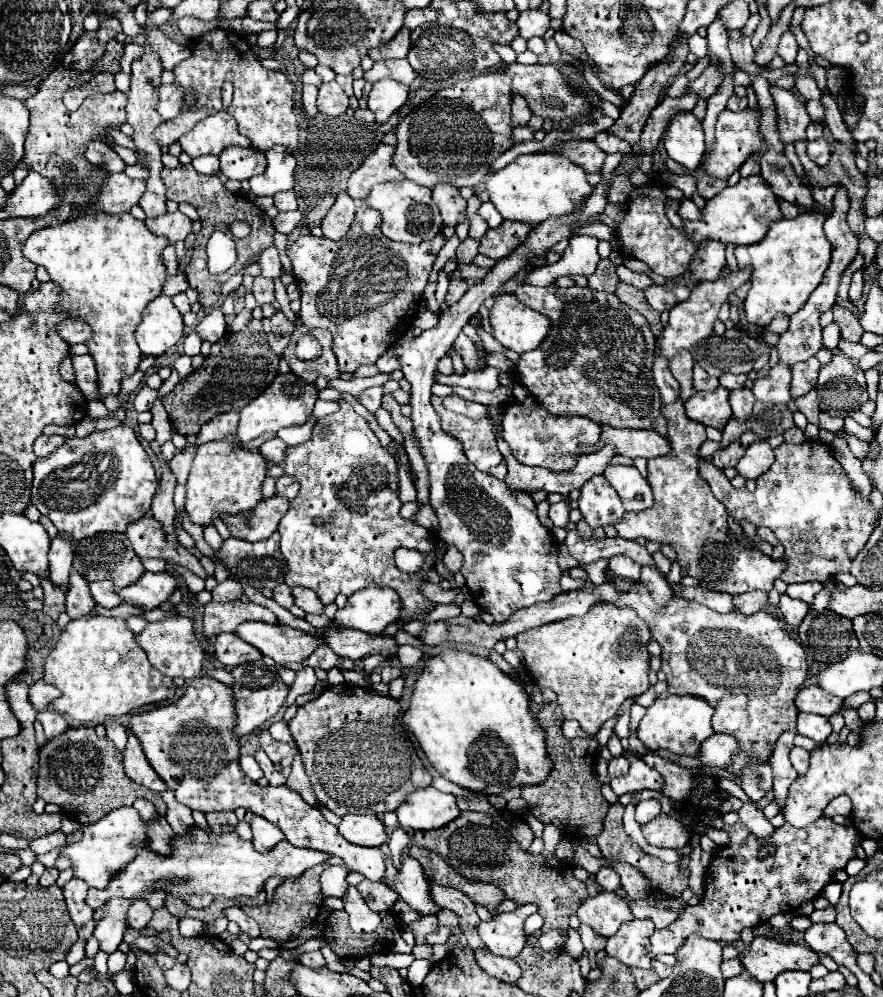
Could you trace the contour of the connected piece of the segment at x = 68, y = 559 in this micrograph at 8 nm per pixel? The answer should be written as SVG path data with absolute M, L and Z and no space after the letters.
M56 536L52 540L48 560L50 560L50 582L54 586L66 590L68 588L68 574L72 568L72 544L62 540L60 536Z

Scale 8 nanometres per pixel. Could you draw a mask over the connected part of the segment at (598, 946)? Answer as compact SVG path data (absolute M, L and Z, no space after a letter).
M580 924L578 934L582 936L582 944L584 944L586 950L604 950L606 938L604 936L596 936L596 932L592 932L592 928L588 928L586 924Z

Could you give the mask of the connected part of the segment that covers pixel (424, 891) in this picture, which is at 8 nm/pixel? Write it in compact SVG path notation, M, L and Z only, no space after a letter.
M408 854L402 858L402 870L398 872L396 882L392 884L392 890L422 916L440 912L440 908L436 908L436 902L430 896L430 886L428 880L424 880L420 864Z

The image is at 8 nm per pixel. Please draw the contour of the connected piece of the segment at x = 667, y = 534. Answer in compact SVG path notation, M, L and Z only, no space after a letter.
M682 352L670 362L670 370L682 386L680 400L662 408L668 420L670 454L648 460L648 482L654 492L654 506L642 512L628 512L622 522L616 524L618 536L626 540L646 538L658 544L670 544L676 550L676 562L694 576L702 588L716 592L728 592L732 596L750 590L772 590L772 582L784 572L784 560L772 560L770 556L744 548L728 534L728 512L720 500L716 500L708 484L698 476L698 448L706 440L704 424L690 420L684 414L684 402L694 394L692 386L692 354Z

